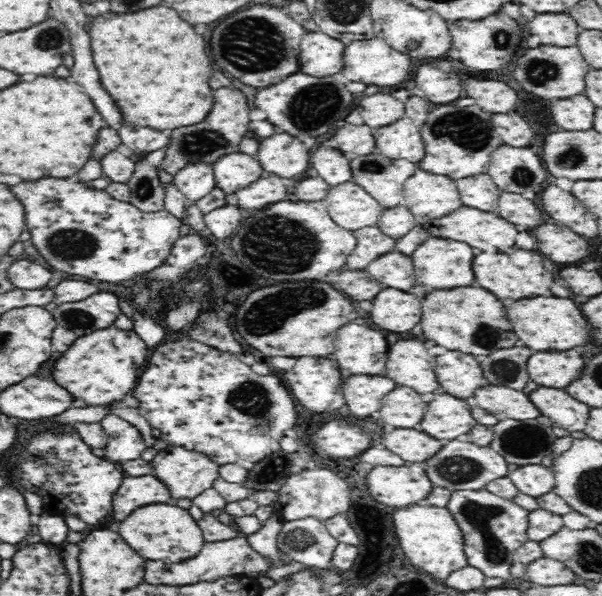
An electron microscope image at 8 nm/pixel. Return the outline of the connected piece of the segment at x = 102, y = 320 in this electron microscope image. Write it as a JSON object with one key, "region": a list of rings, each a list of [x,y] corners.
{"region":[[[111,292],[93,293],[81,301],[58,303],[52,315],[58,325],[72,331],[77,337],[89,335],[98,329],[113,326],[122,313],[120,297]]]}

